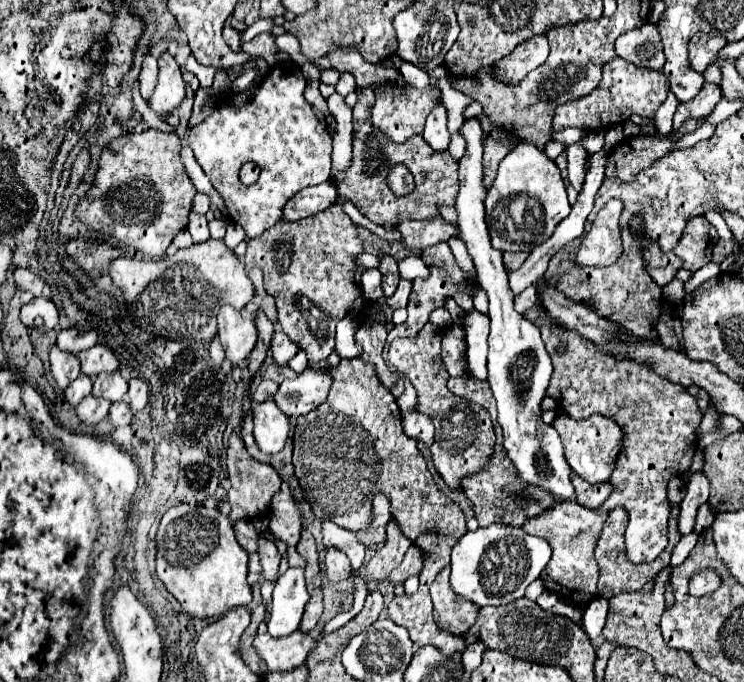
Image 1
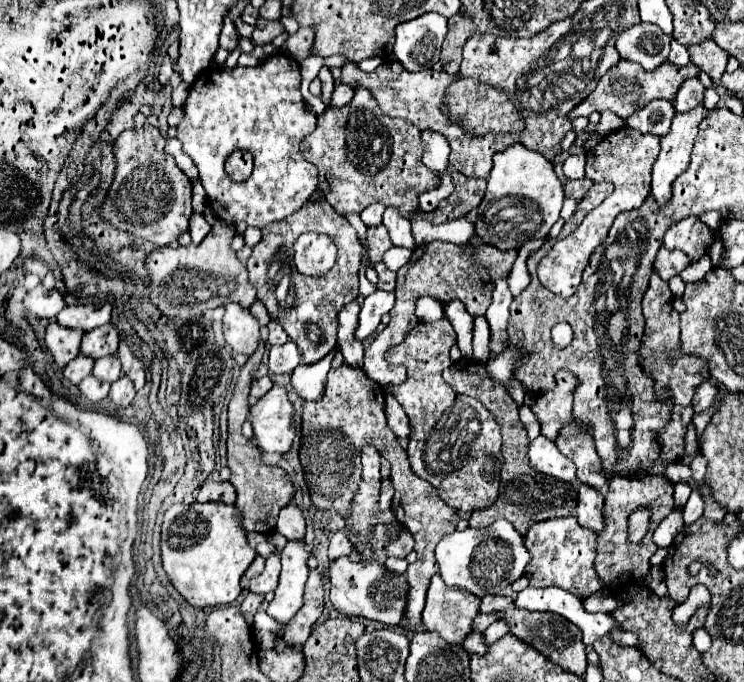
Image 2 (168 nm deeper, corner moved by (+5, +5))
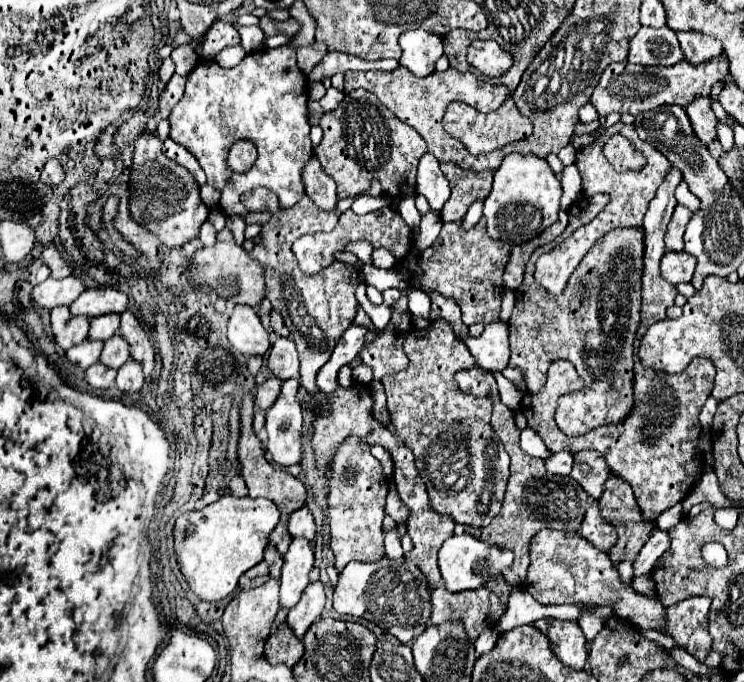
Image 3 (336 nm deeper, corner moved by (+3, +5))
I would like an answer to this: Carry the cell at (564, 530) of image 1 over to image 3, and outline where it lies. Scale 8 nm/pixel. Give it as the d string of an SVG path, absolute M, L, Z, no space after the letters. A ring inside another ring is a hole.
M540 530L532 538L530 546L530 568L522 584L540 604L606 604L616 608L616 616L636 624L642 630L658 630L666 634L666 614L660 600L654 596L640 594L632 584L620 580L618 570L610 564L608 554L596 550L580 534L560 534L556 530Z

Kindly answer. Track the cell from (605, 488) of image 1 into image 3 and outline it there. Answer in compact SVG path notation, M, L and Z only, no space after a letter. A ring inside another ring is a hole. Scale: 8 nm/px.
M596 502L588 508L588 512L584 516L584 522L582 522L582 528L580 528L580 534L602 552L608 552L618 540L616 528L608 526L608 522L602 522Z

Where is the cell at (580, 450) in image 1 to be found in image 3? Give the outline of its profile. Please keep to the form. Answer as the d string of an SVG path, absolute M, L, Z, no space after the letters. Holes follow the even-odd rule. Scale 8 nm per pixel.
M582 450L574 454L574 468L570 472L570 478L574 478L588 496L598 500L604 490L604 482L610 476L610 468L604 460L604 456L596 450Z

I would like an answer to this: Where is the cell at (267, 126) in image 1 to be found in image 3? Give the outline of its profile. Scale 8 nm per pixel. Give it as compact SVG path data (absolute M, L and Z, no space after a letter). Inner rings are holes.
M288 46L274 48L274 50L270 50L270 48L258 50L258 52L248 54L238 66L234 66L230 70L218 66L214 60L200 60L196 66L198 68L194 68L186 78L186 90L184 90L182 100L172 108L172 112L168 116L170 138L174 142L182 144L190 154L194 154L194 158L206 172L208 184L222 192L220 208L226 216L242 216L246 220L246 224L254 224L254 222L266 224L270 220L270 212L246 210L240 202L242 192L254 190L258 186L270 188L272 192L278 194L280 208L292 208L304 196L304 184L300 182L300 166L304 166L304 160L308 160L308 150L312 144L310 144L310 136L308 136L310 124L306 118L306 110L308 110L308 94L306 94L306 86L304 86L306 76L296 66L296 52ZM238 140L252 140L258 150L258 158L256 158L254 166L242 174L238 174L226 166L228 150ZM228 178L232 180L232 184L226 182Z

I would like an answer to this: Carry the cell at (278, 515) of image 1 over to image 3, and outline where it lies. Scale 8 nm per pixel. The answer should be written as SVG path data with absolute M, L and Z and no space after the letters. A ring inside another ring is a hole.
M306 506L290 514L288 530L290 530L290 536L302 536L306 540L314 540L316 524L314 524L314 516L310 514L310 510Z

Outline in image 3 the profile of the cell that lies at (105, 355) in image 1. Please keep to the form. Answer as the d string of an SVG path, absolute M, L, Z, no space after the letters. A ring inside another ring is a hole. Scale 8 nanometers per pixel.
M102 314L98 318L90 320L90 338L96 340L108 340L112 334L118 332L120 326L120 314Z

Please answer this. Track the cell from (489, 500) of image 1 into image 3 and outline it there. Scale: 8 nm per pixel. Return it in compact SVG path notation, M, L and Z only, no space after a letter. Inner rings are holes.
M472 368L472 370L462 370L456 374L456 382L460 390L474 394L474 396L484 396L490 394L494 402L494 412L492 412L492 428L496 430L496 436L502 440L508 456L510 456L510 482L506 490L506 498L502 504L500 514L492 520L490 526L486 526L480 534L480 538L488 544L504 546L514 552L514 562L510 568L502 570L502 578L510 586L522 586L526 578L526 570L530 564L530 540L544 528L552 530L562 530L562 532L578 532L580 524L584 520L586 508L588 508L588 494L570 478L570 476L560 476L560 474L550 474L544 466L544 460L532 458L526 452L520 450L518 440L520 440L520 430L514 426L514 412L500 402L498 390L496 390L496 380L490 372L482 368Z

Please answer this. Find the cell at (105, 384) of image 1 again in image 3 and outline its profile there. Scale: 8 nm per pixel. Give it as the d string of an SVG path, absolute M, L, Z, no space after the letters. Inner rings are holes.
M114 334L104 342L104 350L100 354L100 362L104 362L104 366L118 370L128 358L130 358L130 346L120 334Z

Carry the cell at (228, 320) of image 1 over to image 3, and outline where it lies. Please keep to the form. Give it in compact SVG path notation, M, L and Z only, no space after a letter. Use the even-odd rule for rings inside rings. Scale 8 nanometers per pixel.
M238 304L230 316L230 322L228 322L228 340L230 344L240 350L244 356L262 356L268 352L270 348L270 340L268 340L268 332L262 328L260 324L260 318L256 314L256 310L252 306L242 306Z

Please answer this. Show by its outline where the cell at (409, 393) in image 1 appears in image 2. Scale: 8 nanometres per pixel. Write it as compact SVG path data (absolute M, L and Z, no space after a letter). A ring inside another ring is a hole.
M432 242L432 244L424 244L418 246L412 254L412 258L408 260L406 266L402 266L398 270L398 282L396 282L396 306L390 310L390 324L376 336L374 342L370 342L366 346L364 352L364 370L366 374L374 380L380 382L382 386L386 384L404 384L406 382L406 368L404 366L394 366L390 362L384 360L384 352L392 346L402 342L402 338L406 336L406 332L412 330L412 326L418 324L418 318L414 314L416 308L416 300L420 296L432 296L440 302L450 302L450 300L462 300L466 310L472 316L482 316L486 312L486 308L490 306L490 298L492 298L492 290L494 290L494 280L486 274L486 270L482 270L480 266L474 264L474 258L466 252L466 248L454 246L454 244L446 244L446 242Z

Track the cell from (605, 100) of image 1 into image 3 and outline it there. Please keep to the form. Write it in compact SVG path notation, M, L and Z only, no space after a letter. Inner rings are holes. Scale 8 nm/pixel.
M726 56L712 58L702 64L690 64L690 62L678 62L670 68L660 66L636 66L630 62L618 62L610 64L600 78L600 84L594 88L590 102L594 104L596 112L600 116L608 116L610 112L622 112L622 114L640 114L644 110L652 110L664 104L678 104L686 108L694 98L698 96L710 96L710 90L716 82L724 80L728 76L728 60Z

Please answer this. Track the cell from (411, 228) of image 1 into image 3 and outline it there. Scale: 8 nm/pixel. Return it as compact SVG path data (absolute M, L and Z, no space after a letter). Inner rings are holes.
M442 162L440 168L452 188L452 196L448 198L442 210L442 222L462 220L472 202L482 200L490 194L494 172L492 170L484 170L484 172L464 170L456 162Z

